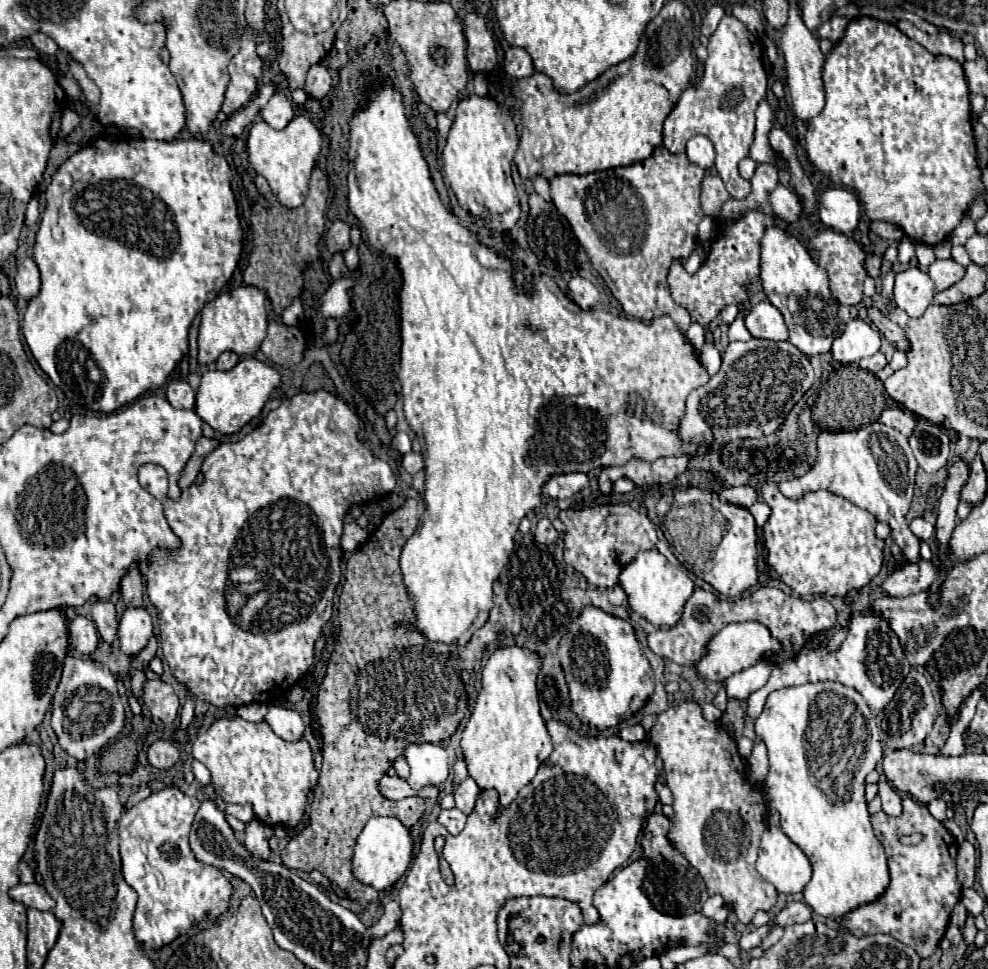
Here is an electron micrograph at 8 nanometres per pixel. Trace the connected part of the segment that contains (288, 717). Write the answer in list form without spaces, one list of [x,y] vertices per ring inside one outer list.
[[[271,705],[269,713],[265,715],[265,721],[285,741],[297,741],[303,737],[303,721],[295,709]]]

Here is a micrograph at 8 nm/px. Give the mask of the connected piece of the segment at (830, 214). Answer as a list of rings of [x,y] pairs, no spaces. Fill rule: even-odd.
[[[831,187],[819,197],[821,221],[839,233],[851,233],[861,217],[861,205],[853,191],[845,187]]]

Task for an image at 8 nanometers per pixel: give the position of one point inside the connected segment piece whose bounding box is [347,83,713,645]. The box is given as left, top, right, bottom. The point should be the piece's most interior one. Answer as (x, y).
(509, 386)

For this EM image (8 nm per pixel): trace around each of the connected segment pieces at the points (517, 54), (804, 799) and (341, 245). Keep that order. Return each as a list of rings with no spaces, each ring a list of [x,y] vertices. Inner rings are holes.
[[[511,47],[507,53],[505,53],[505,71],[517,79],[523,79],[523,77],[531,77],[535,73],[533,69],[533,61],[529,57],[529,53],[521,47]]]
[[[835,681],[807,683],[799,687],[783,687],[767,697],[763,713],[755,719],[755,733],[765,741],[769,751],[769,773],[763,793],[769,805],[781,815],[783,833],[799,845],[813,865],[813,877],[803,889],[805,903],[827,919],[841,919],[847,913],[877,901],[889,885],[887,855],[881,841],[875,837],[871,817],[865,803],[865,775],[883,759],[877,721],[855,689]],[[845,727],[845,745],[843,733]]]
[[[335,221],[331,225],[331,229],[327,231],[327,247],[331,253],[335,251],[343,251],[351,245],[349,241],[349,225],[343,221]]]

